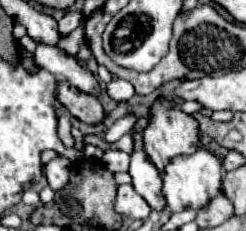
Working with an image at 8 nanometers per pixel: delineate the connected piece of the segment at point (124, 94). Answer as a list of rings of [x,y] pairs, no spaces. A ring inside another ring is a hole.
[[[113,79],[113,81],[107,85],[107,93],[109,93],[115,101],[129,101],[129,99],[135,95],[135,89],[133,89],[131,83],[125,81],[125,79]]]

